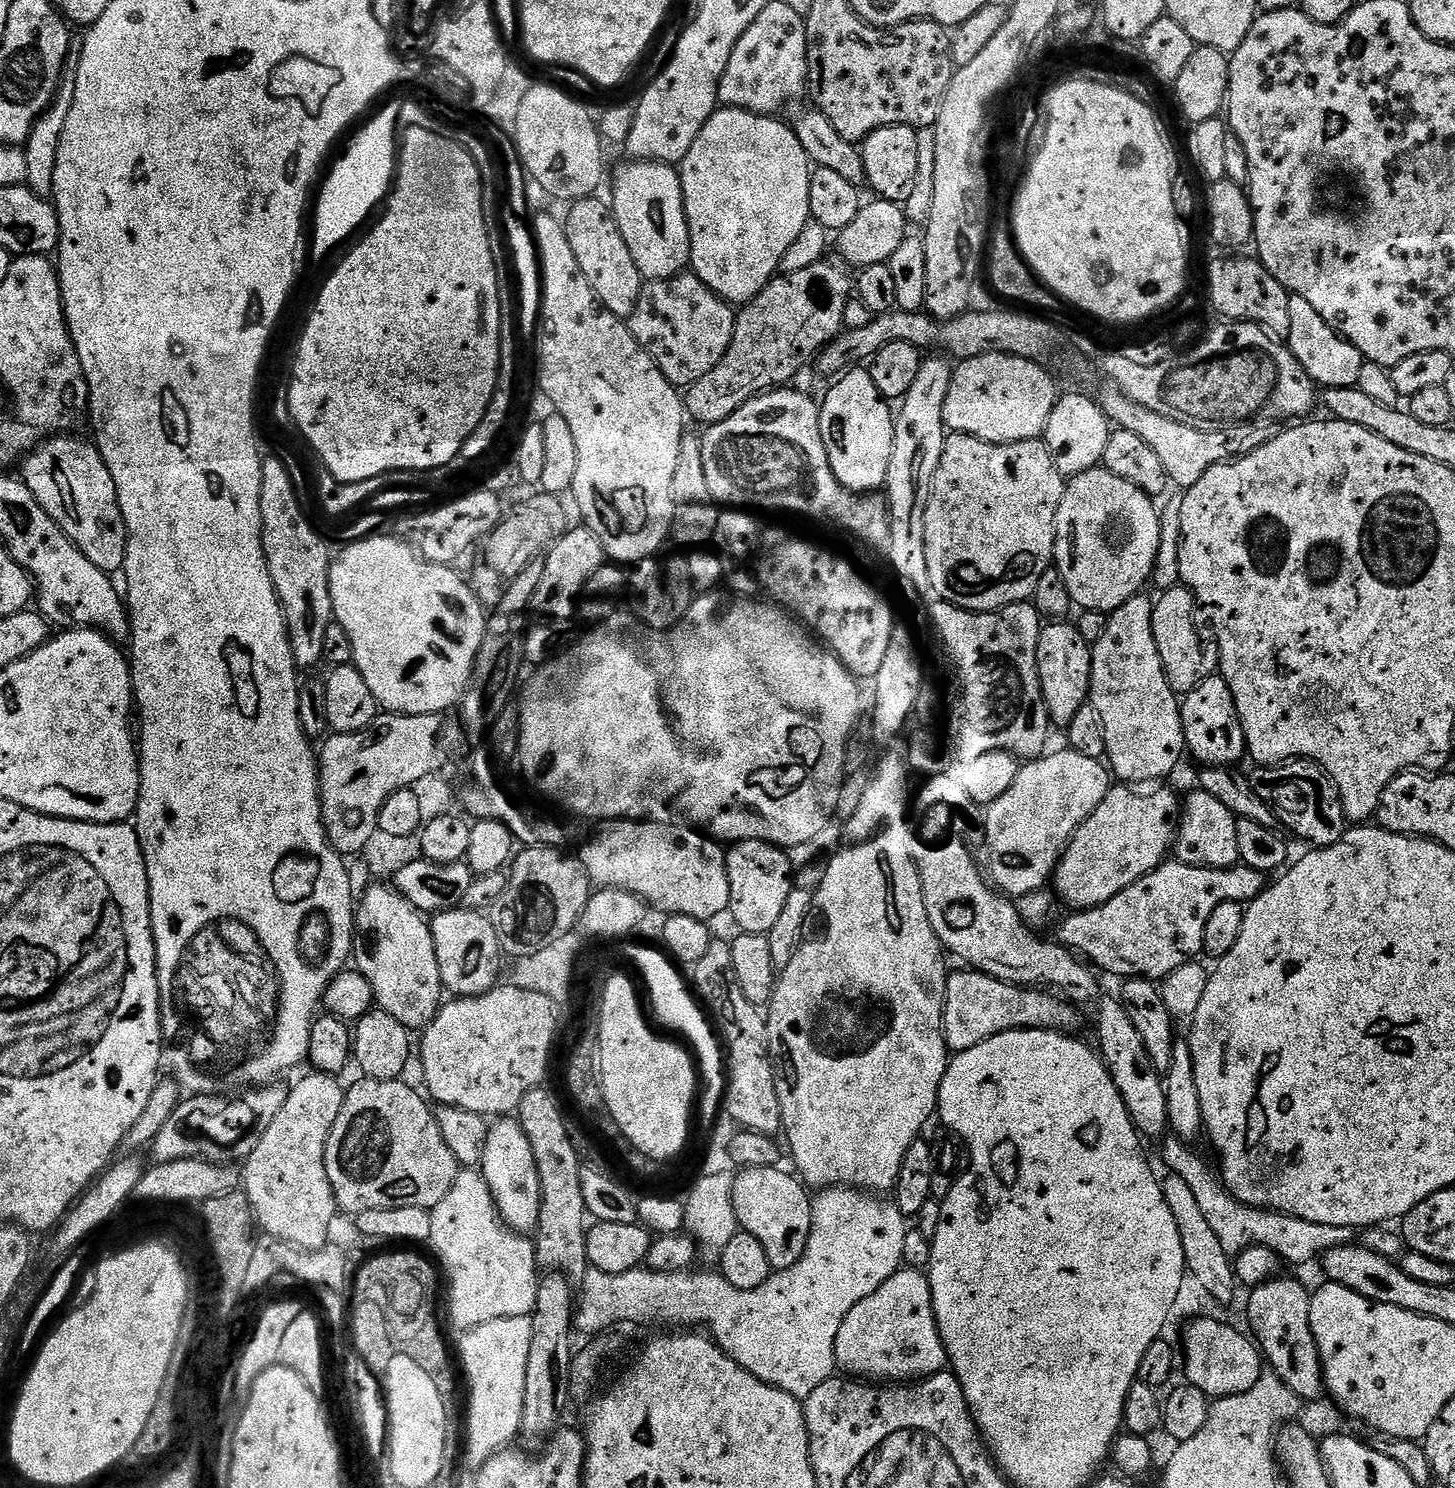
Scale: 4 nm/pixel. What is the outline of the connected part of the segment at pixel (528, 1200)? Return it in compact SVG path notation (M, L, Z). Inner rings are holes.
M519 1119L500 1120L489 1127L482 1149L482 1171L505 1223L521 1234L531 1233L540 1217L542 1182L534 1150Z

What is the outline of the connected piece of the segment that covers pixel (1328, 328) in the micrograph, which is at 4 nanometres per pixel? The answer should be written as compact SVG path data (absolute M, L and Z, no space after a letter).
M1296 295L1288 301L1288 323L1286 325L1286 331L1288 331L1286 340L1292 353L1304 363L1305 368L1317 381L1325 380L1328 384L1336 384L1335 386L1355 385L1359 381L1361 372L1366 368L1364 364L1366 356L1360 345L1341 334L1337 329L1336 333L1332 329L1331 322L1333 321L1307 295Z

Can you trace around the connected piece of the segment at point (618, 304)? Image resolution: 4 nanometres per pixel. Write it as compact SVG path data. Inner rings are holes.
M580 198L566 219L568 241L584 271L584 277L592 284L601 304L615 316L628 318L637 311L642 291L642 277L634 258L630 254L630 246L626 246L626 238L622 238L616 218L609 205L596 198Z

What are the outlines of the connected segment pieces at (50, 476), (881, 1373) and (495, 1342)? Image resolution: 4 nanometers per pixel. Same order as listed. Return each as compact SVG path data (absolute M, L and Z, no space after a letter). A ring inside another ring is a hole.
M49 435L33 447L37 448L24 460L24 484L30 486L30 494L42 502L61 530L80 547L86 558L90 558L90 562L94 562L94 566L109 574L119 573L128 549L128 528L124 524L114 478L110 478L100 449L91 439L60 435Z
M901 1267L853 1306L838 1330L836 1363L845 1373L859 1374L864 1378L923 1378L941 1371L949 1363L948 1351L936 1324L932 1287L921 1269L919 1272L916 1268Z
M496 1314L473 1324L460 1340L460 1360L472 1391L468 1400L468 1453L463 1453L462 1460L472 1470L478 1470L493 1452L505 1447L521 1431L532 1321L524 1314Z

